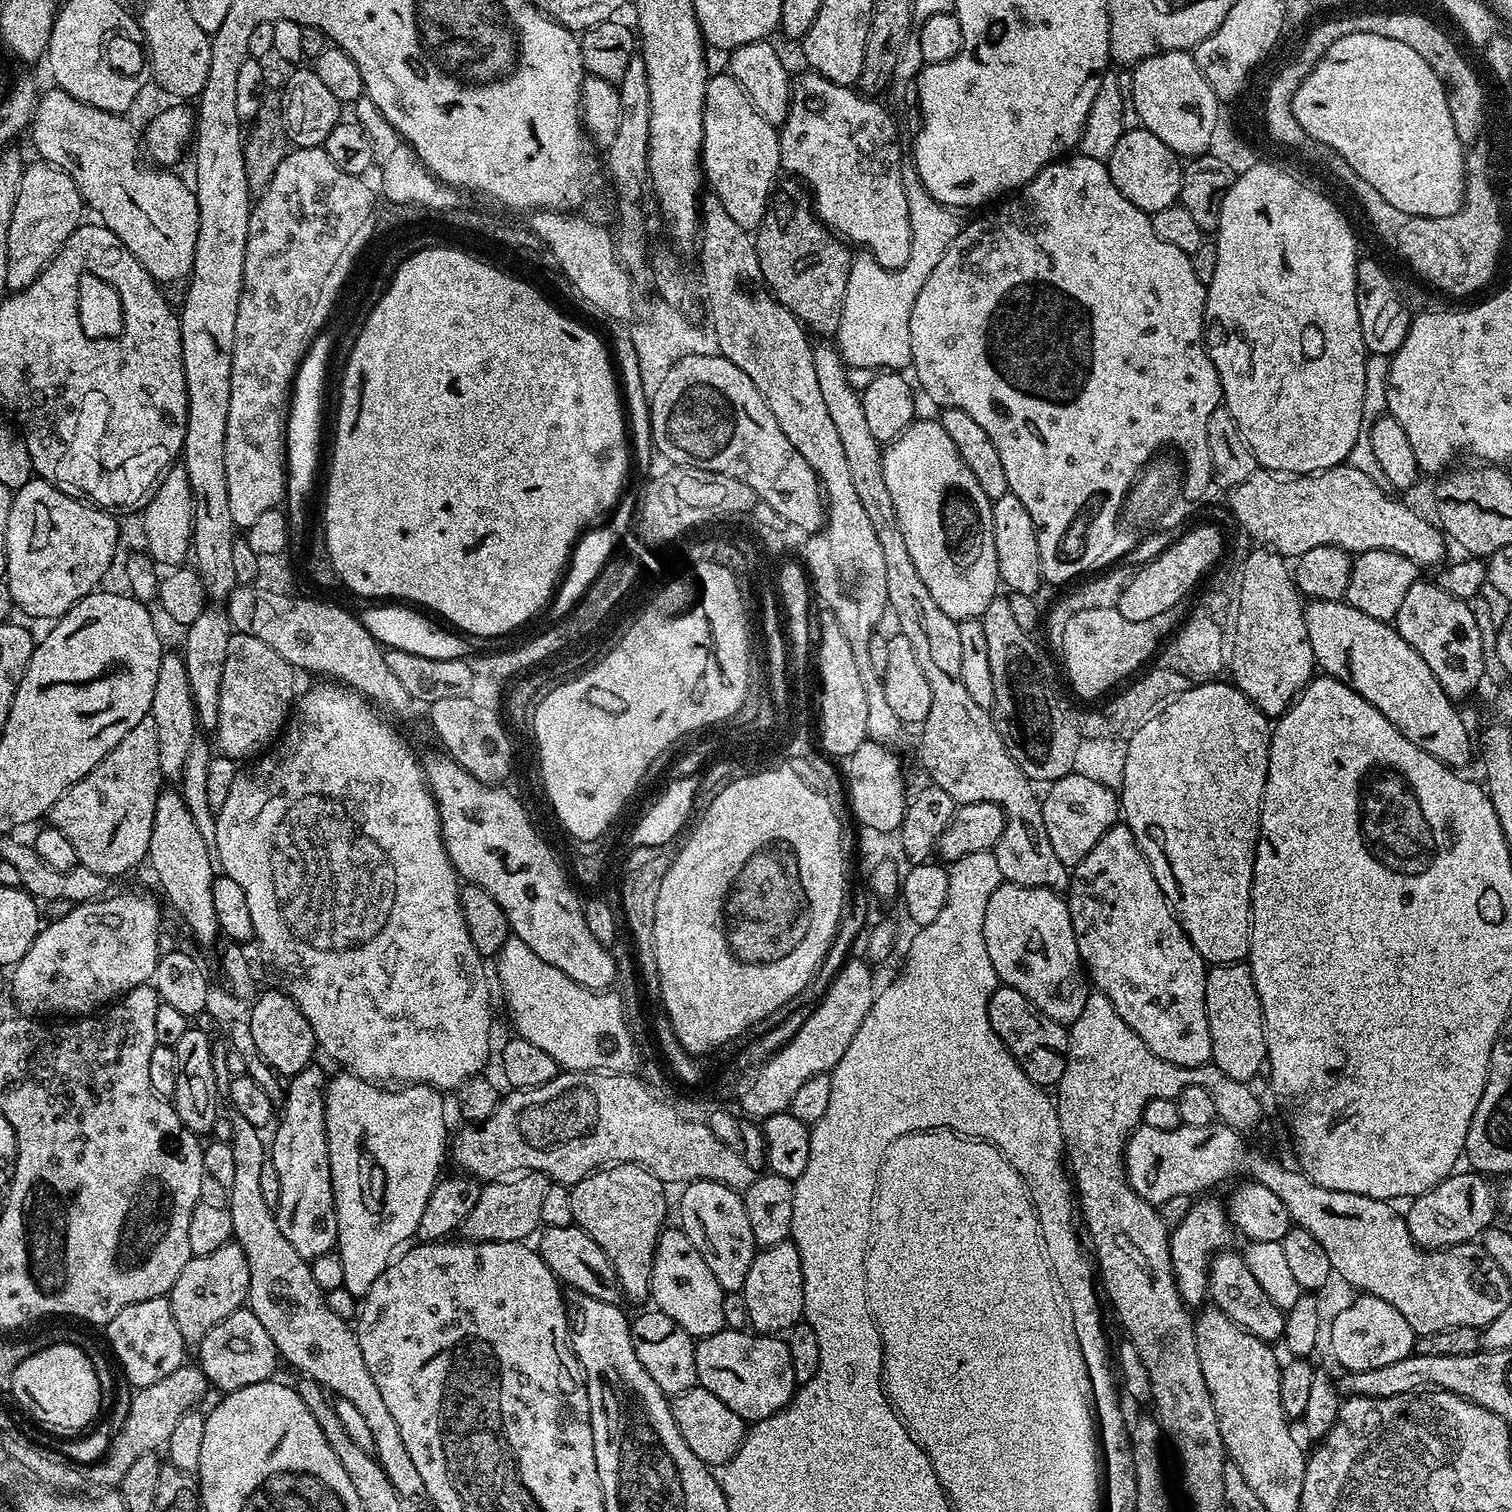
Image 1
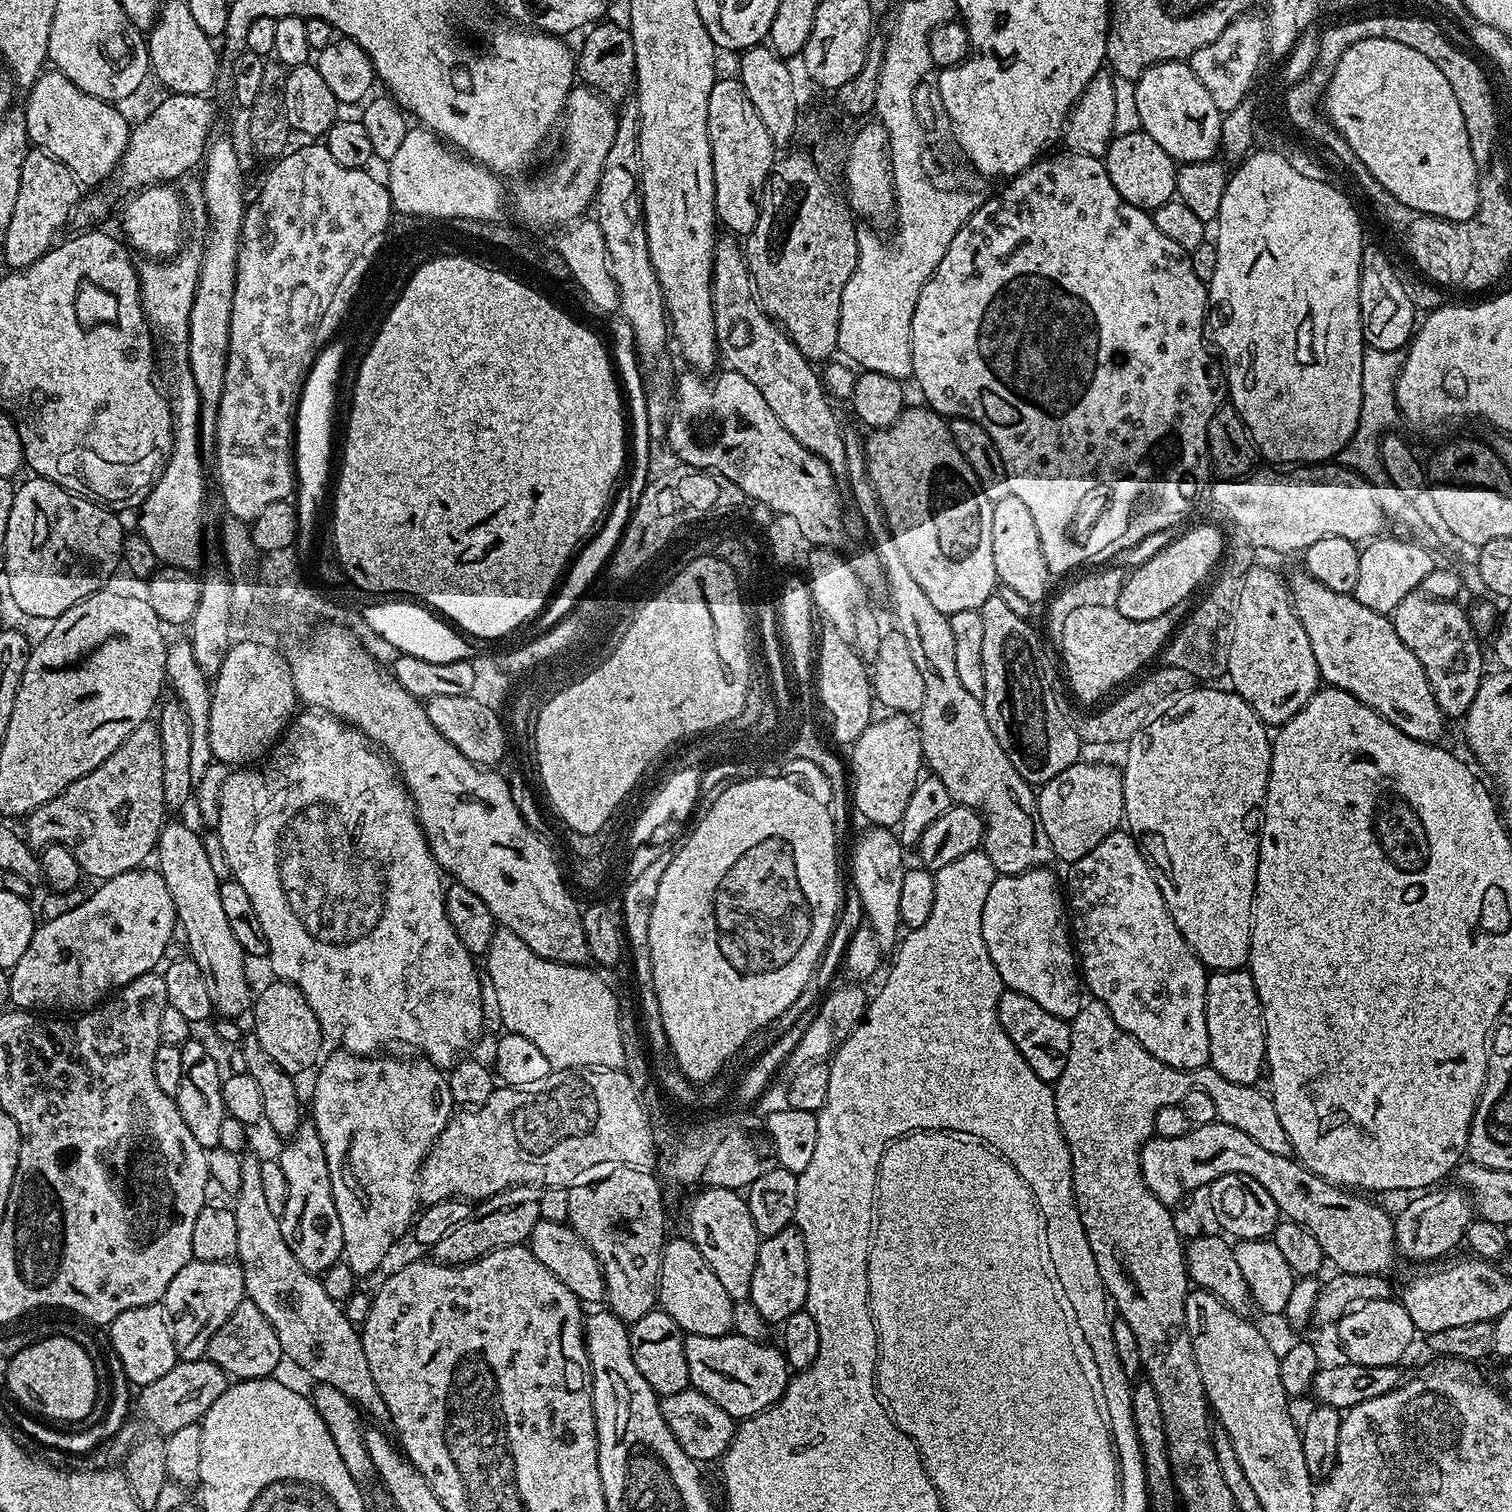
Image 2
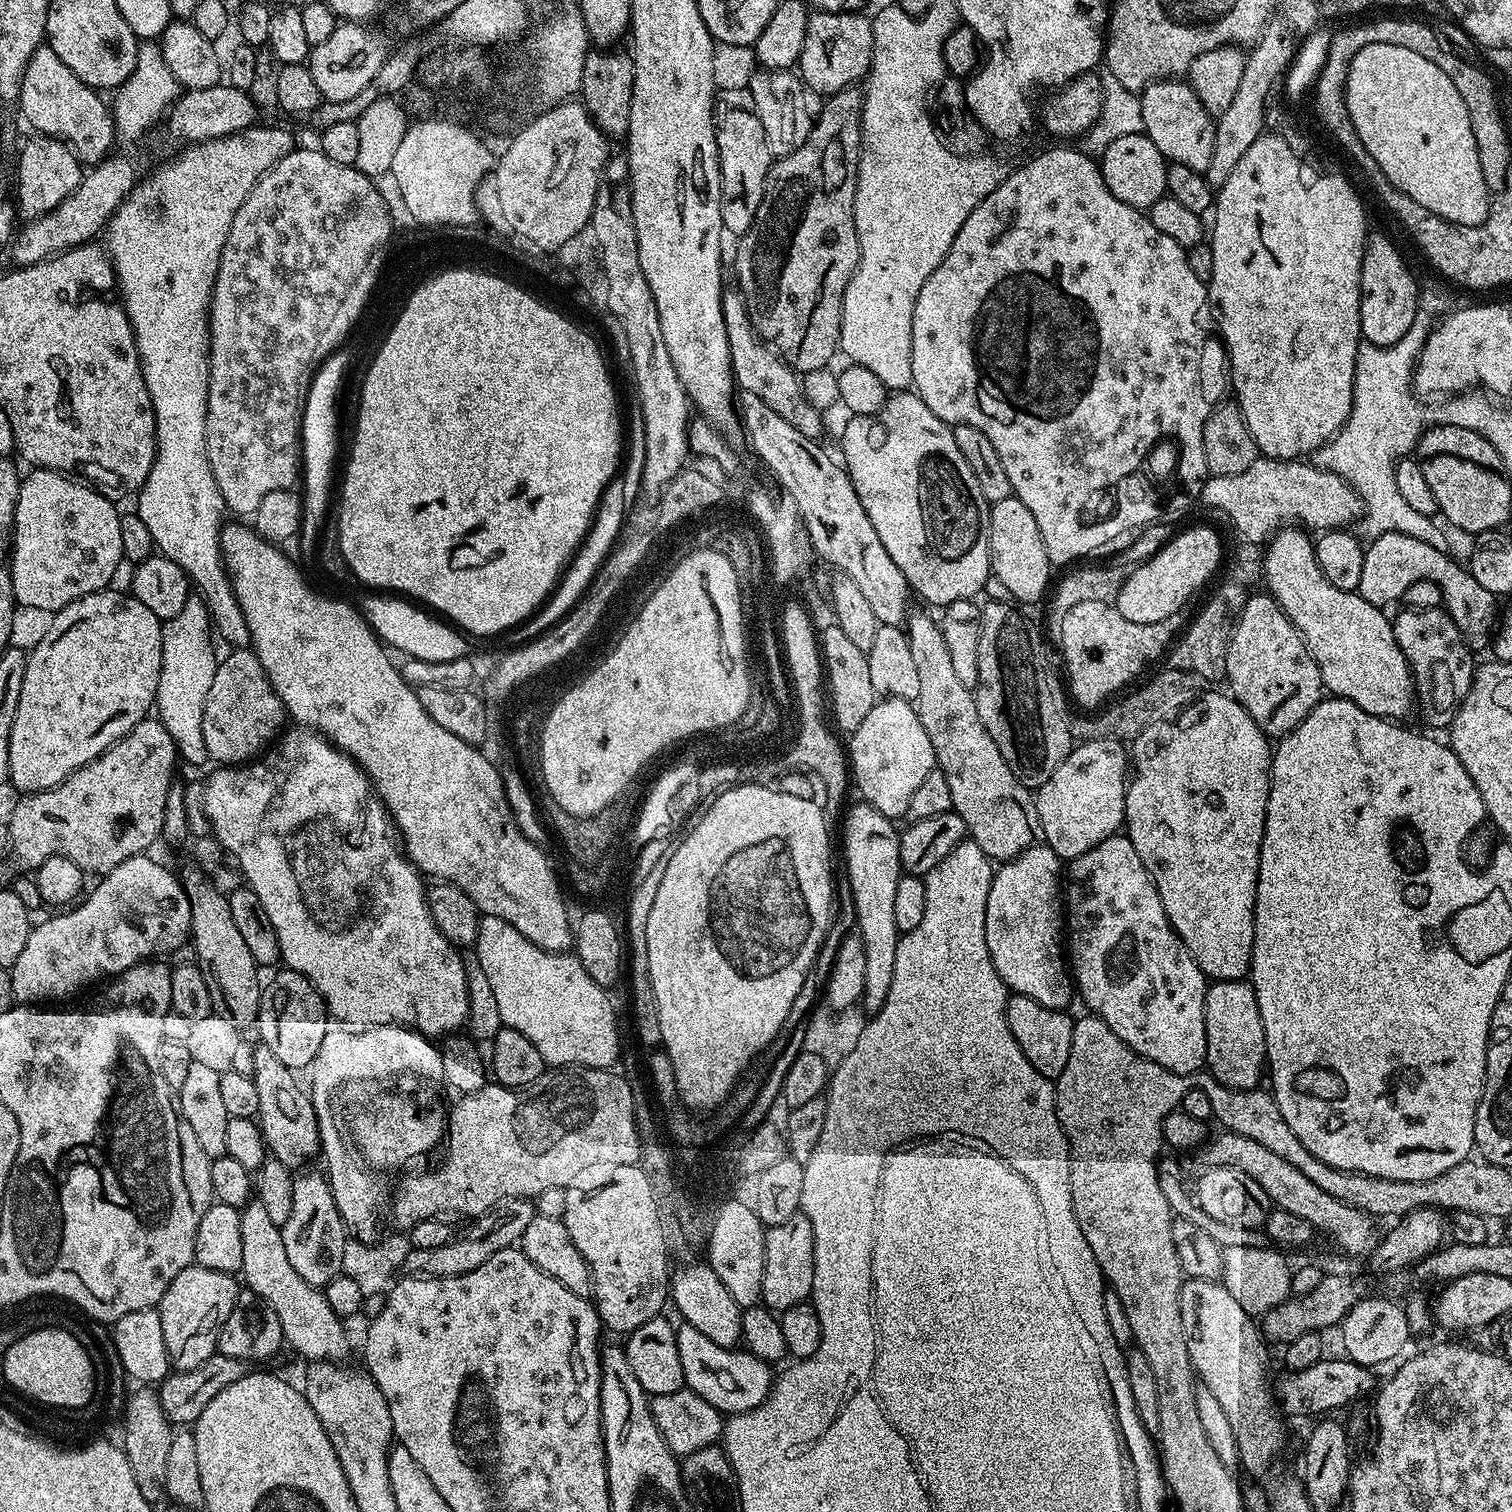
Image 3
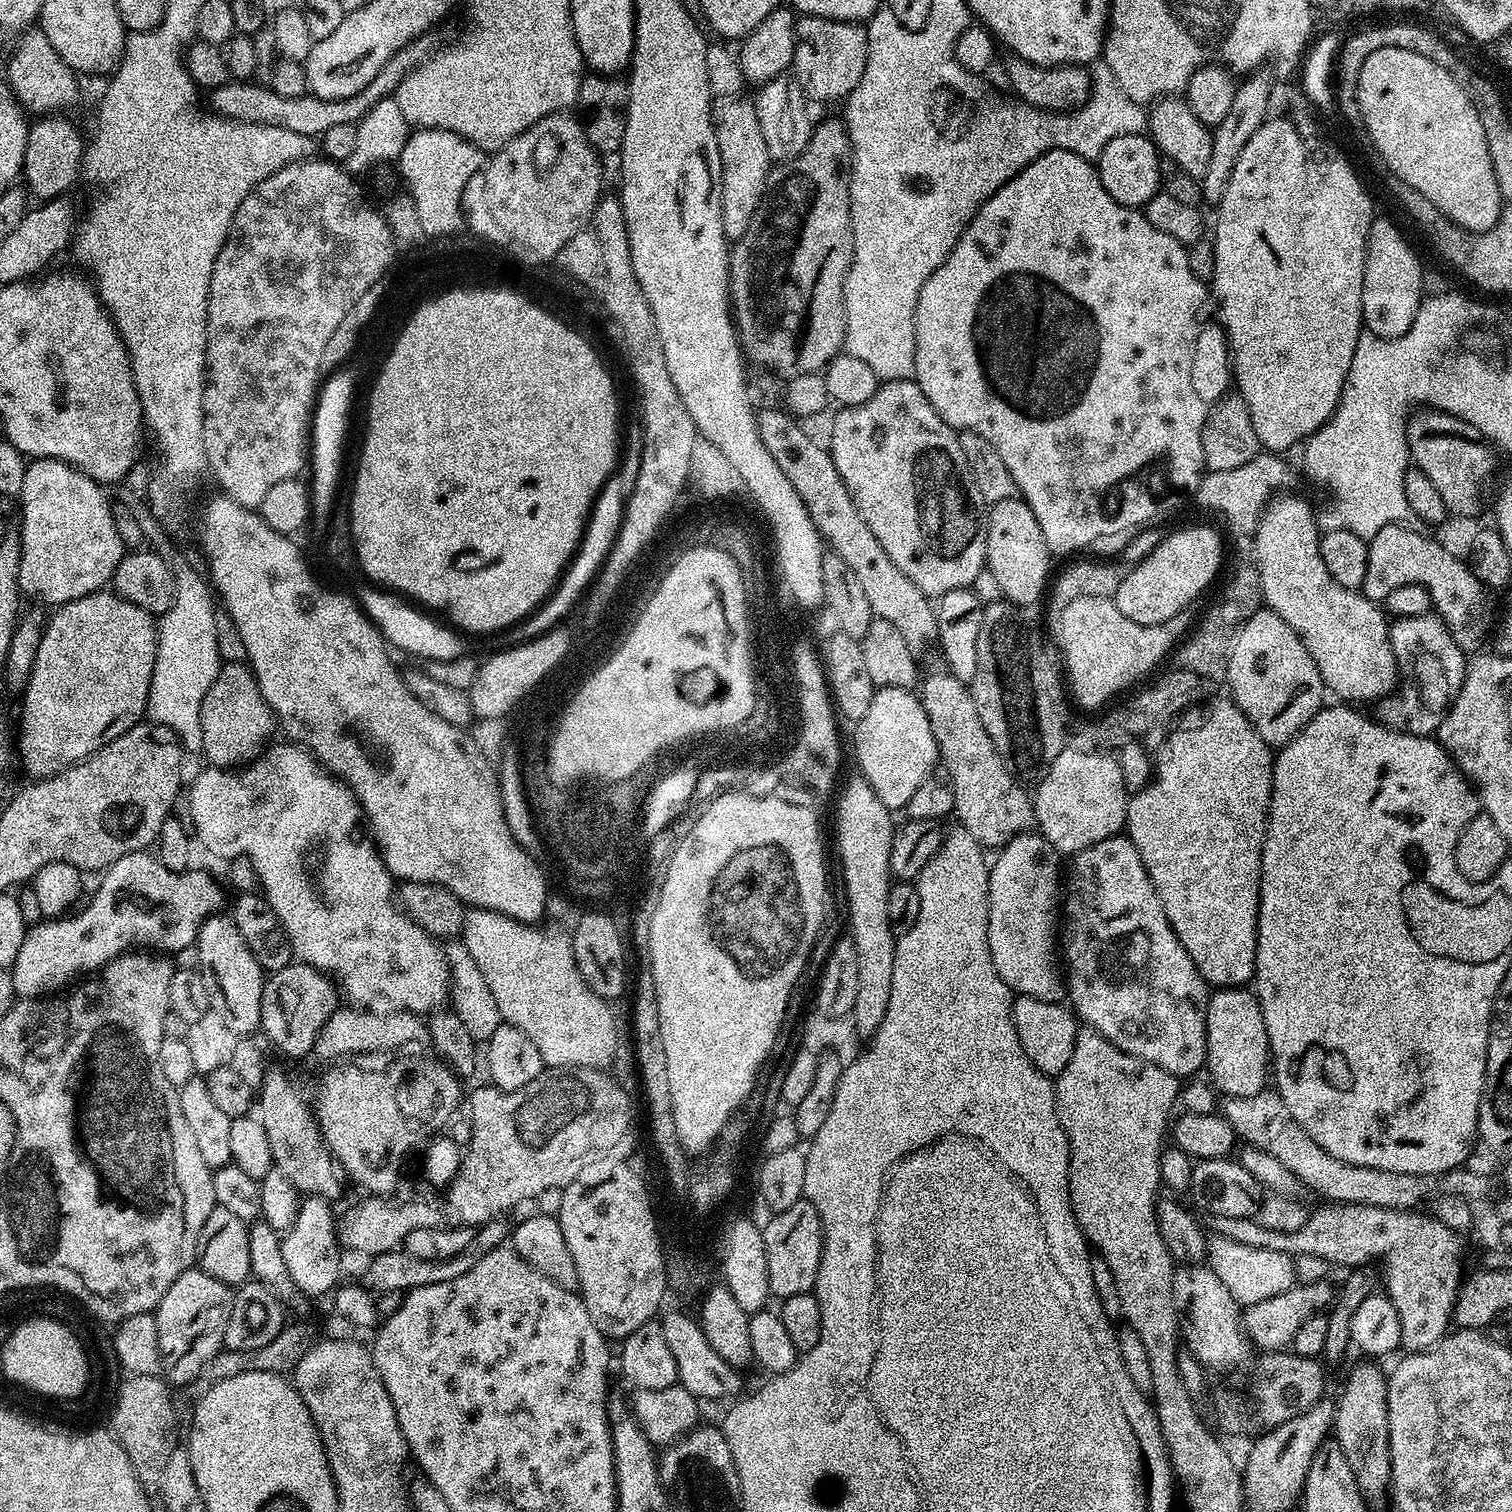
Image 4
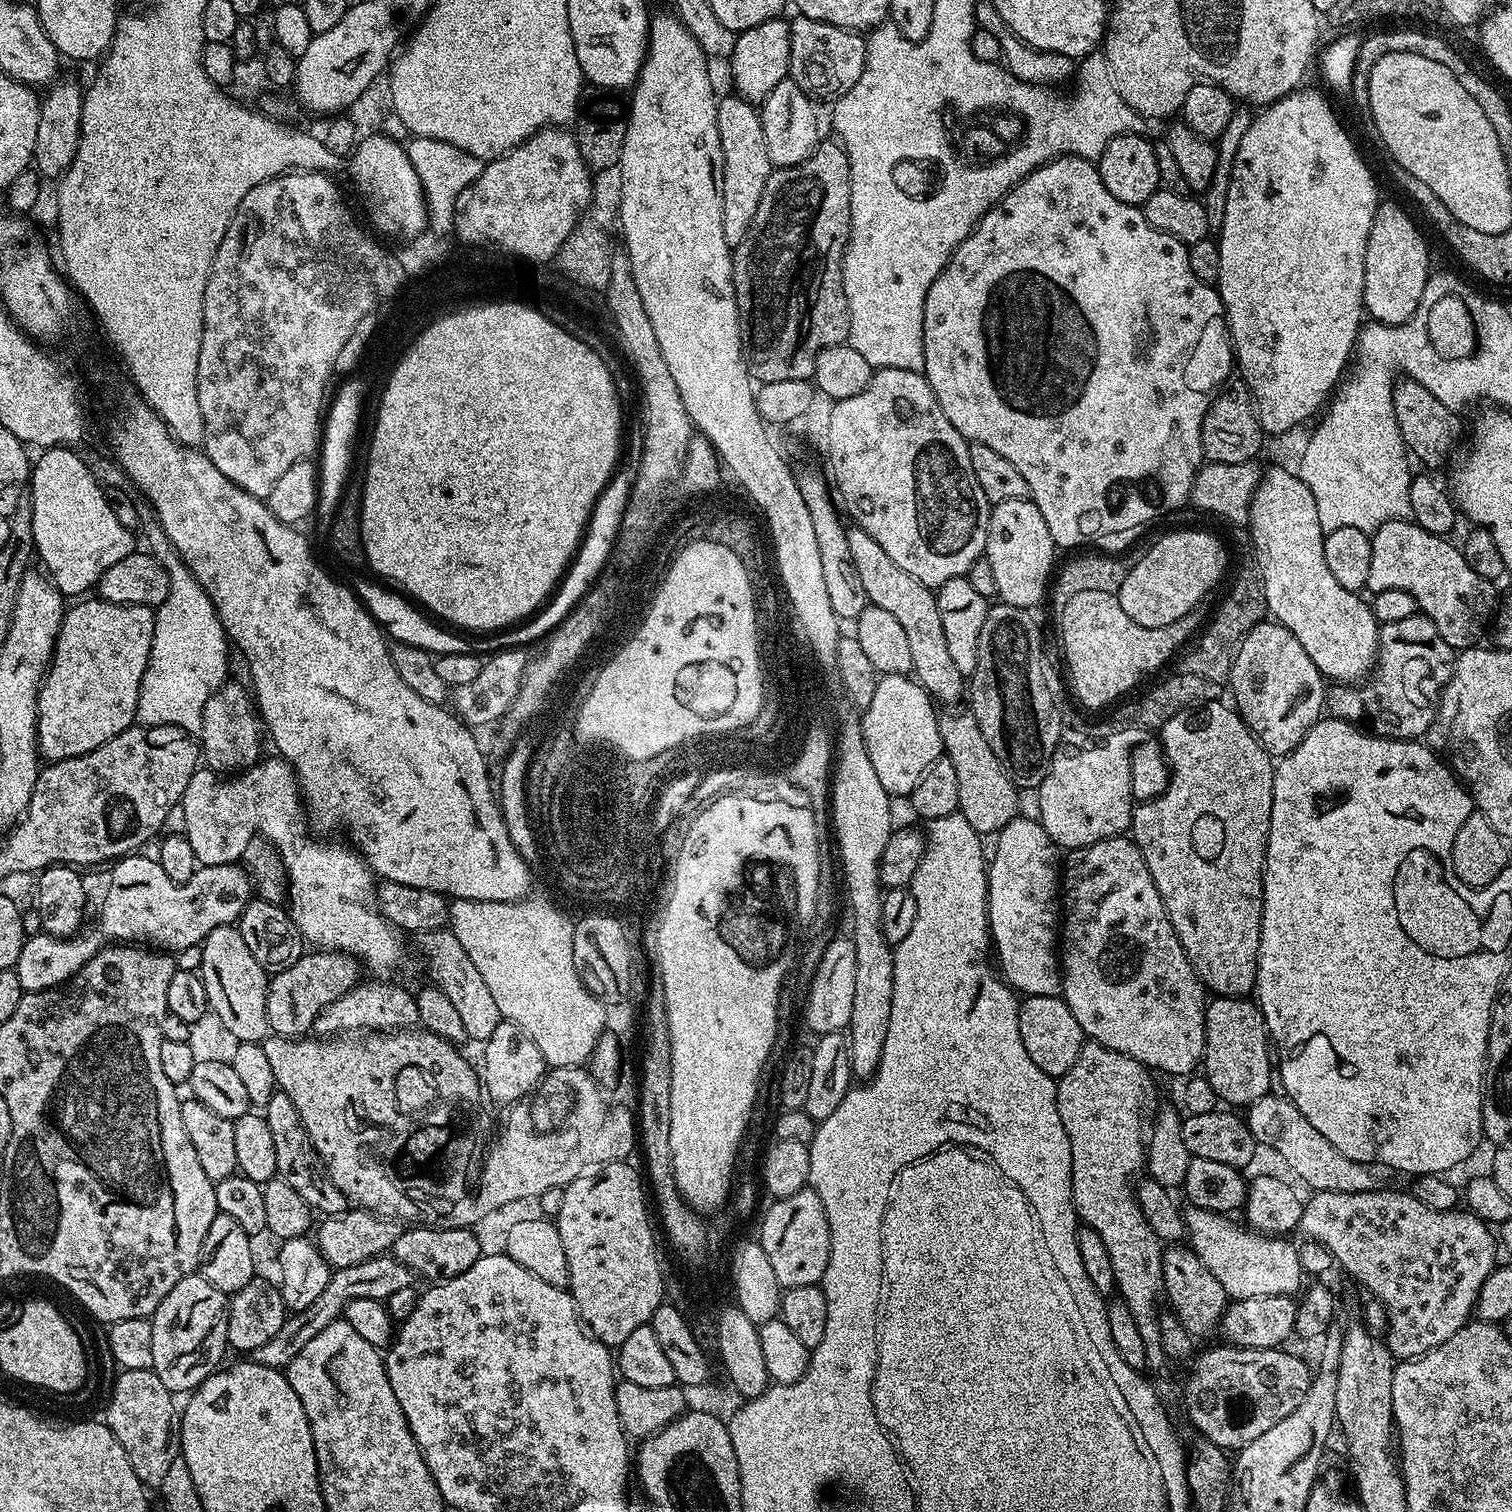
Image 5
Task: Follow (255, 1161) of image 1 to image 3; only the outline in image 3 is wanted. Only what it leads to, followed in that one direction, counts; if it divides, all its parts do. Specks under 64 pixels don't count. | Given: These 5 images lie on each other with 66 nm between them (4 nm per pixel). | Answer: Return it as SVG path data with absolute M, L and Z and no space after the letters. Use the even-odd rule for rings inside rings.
M255 1198L248 1201L243 1208L240 1209L240 1221L242 1222L242 1266L240 1267L240 1272L242 1273L242 1280L244 1276L243 1283L246 1285L247 1291L258 1294L262 1299L264 1299L270 1306L270 1310L274 1310L274 1314L278 1314L278 1322L282 1325L282 1334L284 1335L284 1344L287 1347L292 1347L294 1351L300 1356L305 1356L305 1361L308 1362L340 1362L345 1358L344 1355L348 1352L348 1336L344 1333L344 1328L342 1325L341 1317L334 1314L334 1310L330 1310L330 1302L326 1302L323 1291L321 1289L315 1288L310 1282L305 1282L298 1273L294 1271L294 1266L290 1266L290 1258L286 1258L286 1245L282 1243L282 1234L280 1233L281 1225L275 1224L272 1219L270 1219L270 1214L265 1208L262 1207L262 1202Z

